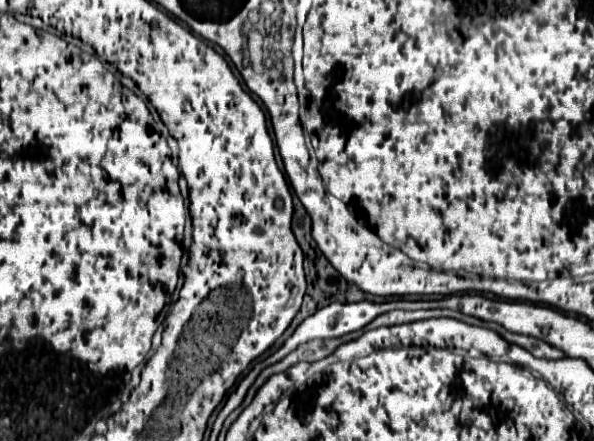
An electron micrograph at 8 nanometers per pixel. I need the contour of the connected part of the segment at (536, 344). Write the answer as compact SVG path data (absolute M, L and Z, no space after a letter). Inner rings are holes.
M501 327L499 335L505 337L507 341L515 343L515 345L521 345L529 353L533 353L535 357L545 357L545 359L563 359L565 357L565 353L561 349L555 349L555 347L551 347L549 343L545 343L541 339L535 339L535 337L529 337L529 335L521 335L521 333L511 333L505 327Z

